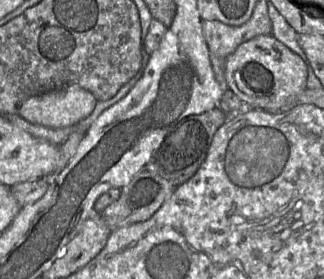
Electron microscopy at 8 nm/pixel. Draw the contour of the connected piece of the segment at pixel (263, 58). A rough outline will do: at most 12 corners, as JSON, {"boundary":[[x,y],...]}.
{"boundary":[[272,35],[227,57],[229,89],[282,113],[307,88],[308,68]]}

